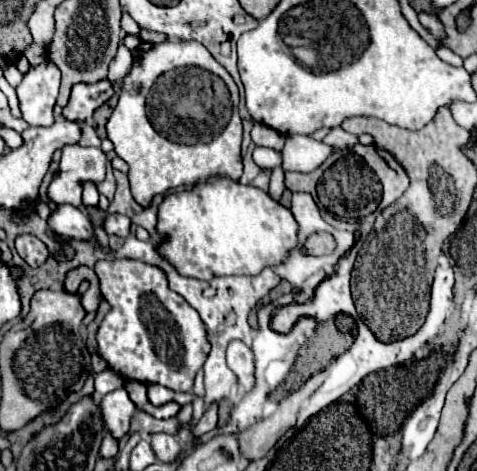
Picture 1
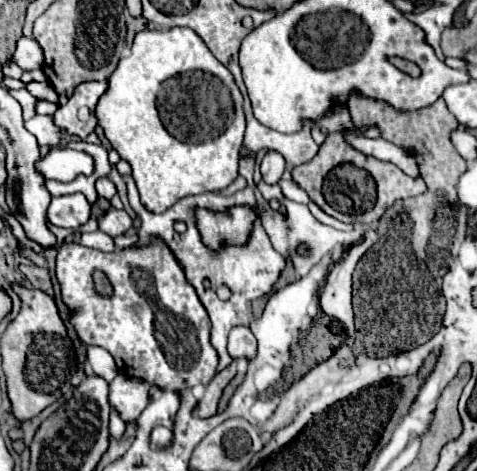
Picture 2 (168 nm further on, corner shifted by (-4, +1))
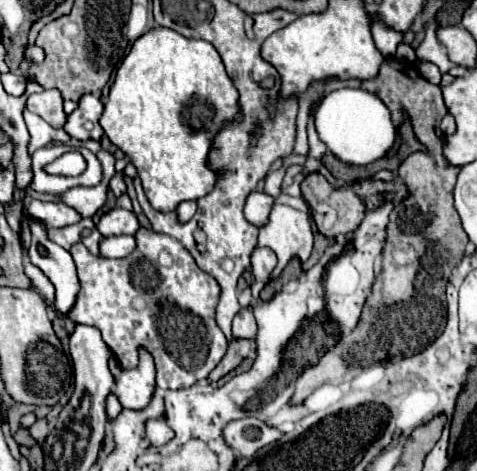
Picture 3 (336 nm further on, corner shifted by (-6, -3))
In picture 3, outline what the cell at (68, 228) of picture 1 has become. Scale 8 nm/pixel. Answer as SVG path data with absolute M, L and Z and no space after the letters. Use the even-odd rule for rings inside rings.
M30 200L26 204L26 212L42 222L46 222L48 228L62 228L70 226L82 220L80 212L74 210L72 206L64 206L62 202L40 202L40 200Z

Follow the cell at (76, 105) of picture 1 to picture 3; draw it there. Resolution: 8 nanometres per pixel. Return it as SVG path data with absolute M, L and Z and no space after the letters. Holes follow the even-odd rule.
M84 94L78 102L78 108L72 114L68 114L64 132L76 140L100 140L100 136L104 134L104 130L98 124L102 108L104 102L100 96Z

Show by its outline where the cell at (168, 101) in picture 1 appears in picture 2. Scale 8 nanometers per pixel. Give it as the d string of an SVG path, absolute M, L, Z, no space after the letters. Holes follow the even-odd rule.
M168 28L168 30L142 30L142 32L138 32L136 38L134 38L130 56L120 58L114 74L108 80L108 90L98 100L94 114L98 118L98 124L104 130L106 138L110 140L112 148L120 154L120 158L124 158L132 166L132 176L136 180L136 186L138 186L138 192L140 192L140 200L150 212L164 212L164 210L174 206L184 196L224 190L226 186L230 186L238 178L238 150L242 146L244 128L246 128L243 96L231 72L228 72L228 68L214 58L214 54L208 50L204 40L190 28Z

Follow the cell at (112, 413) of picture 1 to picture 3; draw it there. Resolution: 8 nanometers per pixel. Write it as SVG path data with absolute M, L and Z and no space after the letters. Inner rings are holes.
M140 350L140 366L136 370L124 370L116 378L114 394L122 408L144 410L154 394L154 362L146 350Z

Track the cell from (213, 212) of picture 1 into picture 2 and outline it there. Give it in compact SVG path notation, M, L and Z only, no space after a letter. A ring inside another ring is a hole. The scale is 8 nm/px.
M234 206L228 212L196 210L196 218L204 244L212 250L218 250L222 246L222 240L230 244L244 244L256 216L246 206Z

